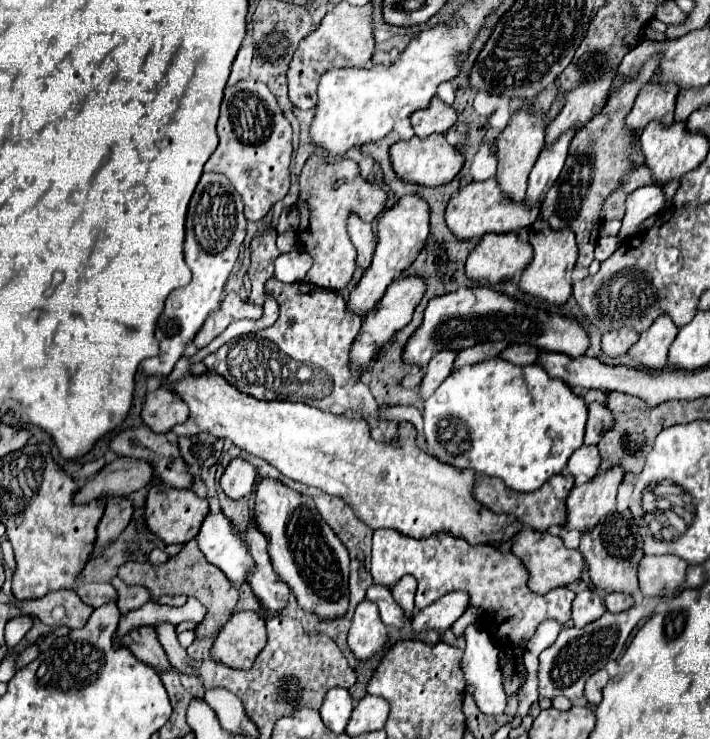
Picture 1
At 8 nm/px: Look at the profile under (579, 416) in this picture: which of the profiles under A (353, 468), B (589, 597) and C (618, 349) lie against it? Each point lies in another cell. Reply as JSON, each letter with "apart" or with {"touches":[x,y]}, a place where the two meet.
{"A":{"touches":[449,463]},"B":"apart","C":"apart"}

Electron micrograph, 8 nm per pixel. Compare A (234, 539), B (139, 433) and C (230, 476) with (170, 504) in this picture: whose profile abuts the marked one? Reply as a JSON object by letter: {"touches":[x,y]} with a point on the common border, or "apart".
{"A":{"touches":[201,524]},"B":{"touches":[173,486]},"C":"apart"}

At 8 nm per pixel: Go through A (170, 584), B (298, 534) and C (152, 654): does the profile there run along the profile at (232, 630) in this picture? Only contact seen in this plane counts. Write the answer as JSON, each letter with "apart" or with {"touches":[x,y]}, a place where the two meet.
{"A":{"touches":[223,626]},"B":"apart","C":"apart"}

